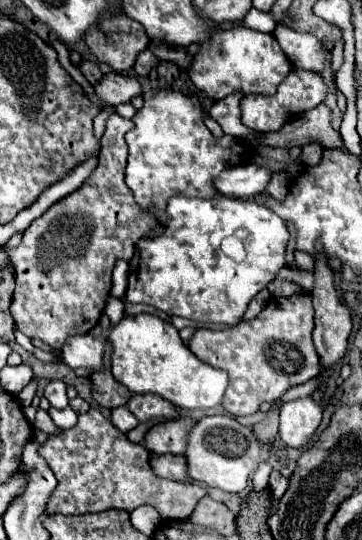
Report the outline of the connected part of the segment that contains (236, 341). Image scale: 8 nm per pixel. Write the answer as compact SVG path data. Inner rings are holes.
M297 293L291 297L273 297L265 309L249 321L241 321L231 329L197 329L189 341L189 349L207 365L219 367L229 373L229 387L223 395L221 405L231 415L253 415L263 401L277 401L287 389L301 385L319 375L321 363L311 341L313 333L313 305L307 293Z

